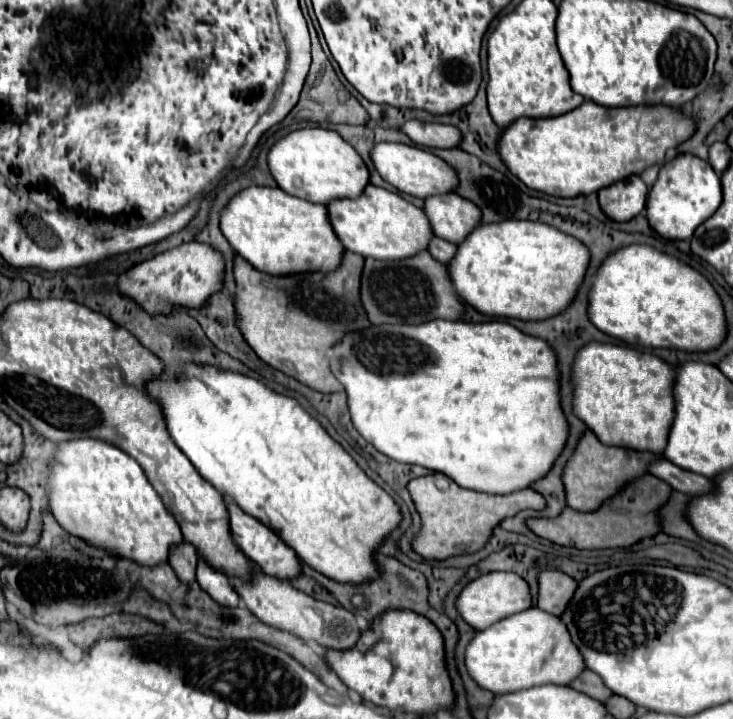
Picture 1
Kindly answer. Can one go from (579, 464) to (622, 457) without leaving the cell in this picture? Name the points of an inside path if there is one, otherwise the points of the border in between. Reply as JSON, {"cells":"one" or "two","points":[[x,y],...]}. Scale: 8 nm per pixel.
{"cells":"one","points":[[601,463]]}

